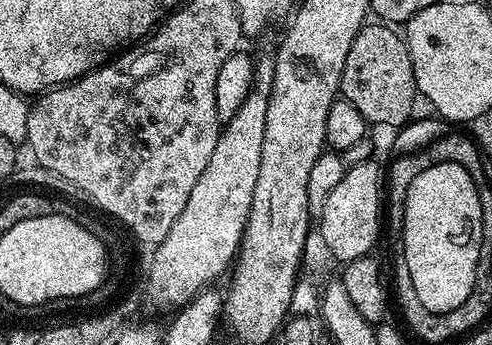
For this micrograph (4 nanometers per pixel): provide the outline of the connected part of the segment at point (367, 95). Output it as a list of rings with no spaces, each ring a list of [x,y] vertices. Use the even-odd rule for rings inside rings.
[[[371,22],[353,38],[349,54],[345,54],[345,70],[341,74],[339,91],[366,118],[368,125],[388,124],[398,129],[412,119],[417,93],[413,78],[413,62],[409,58],[406,39],[394,27],[383,22]]]

